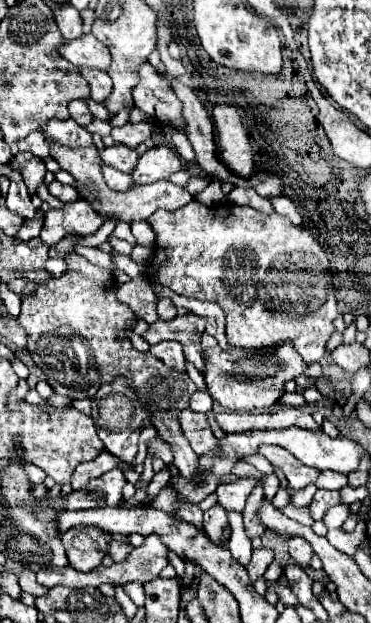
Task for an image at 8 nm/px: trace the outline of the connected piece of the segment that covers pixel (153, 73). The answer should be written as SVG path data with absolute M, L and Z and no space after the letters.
M143 62L137 68L139 84L133 88L133 102L145 112L147 118L153 118L159 124L171 124L183 128L181 102L173 94L169 82L149 64Z

